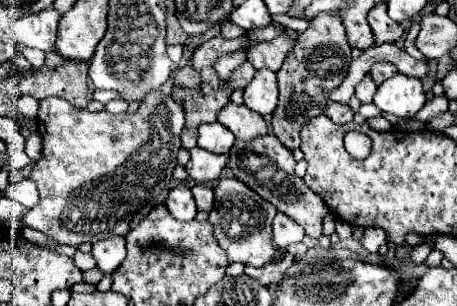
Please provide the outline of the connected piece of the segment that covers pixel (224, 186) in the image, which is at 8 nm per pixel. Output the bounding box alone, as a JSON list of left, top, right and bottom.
[208,179,284,267]

